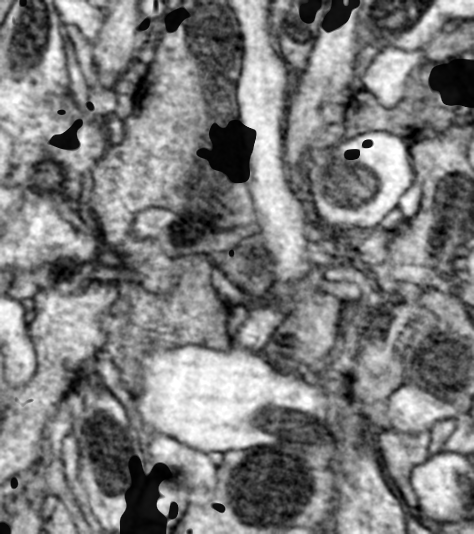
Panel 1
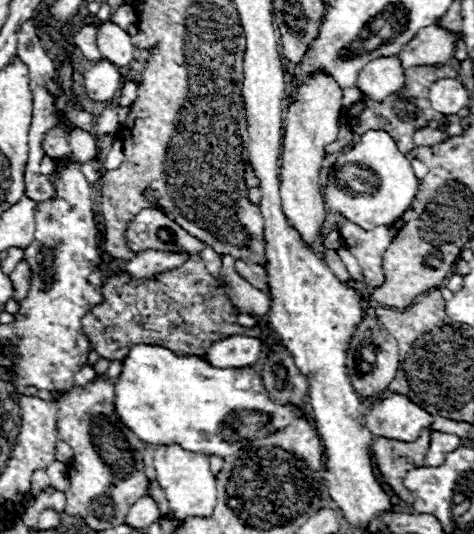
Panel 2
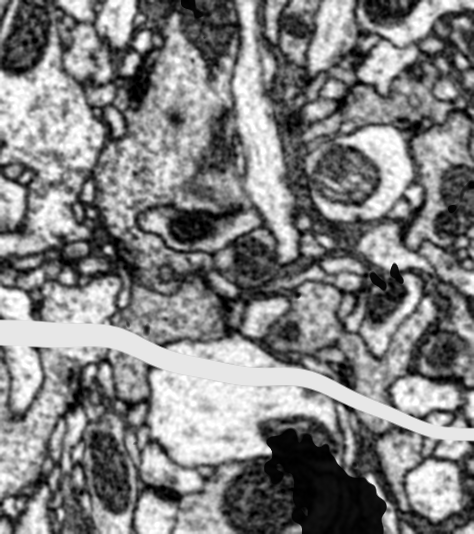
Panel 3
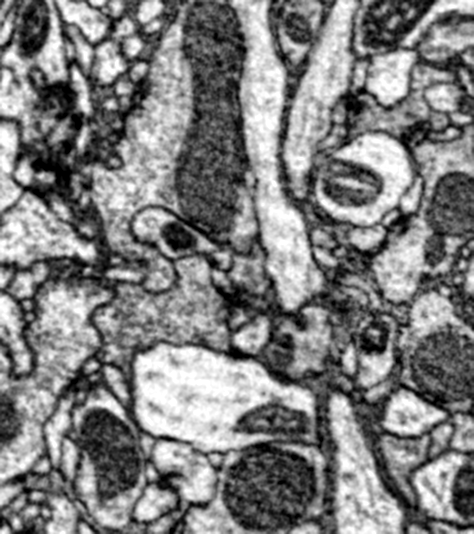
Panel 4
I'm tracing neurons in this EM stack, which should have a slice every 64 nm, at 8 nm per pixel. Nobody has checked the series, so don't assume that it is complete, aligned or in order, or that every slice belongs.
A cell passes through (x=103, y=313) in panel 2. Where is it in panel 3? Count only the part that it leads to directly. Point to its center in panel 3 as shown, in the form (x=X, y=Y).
(x=154, y=319)

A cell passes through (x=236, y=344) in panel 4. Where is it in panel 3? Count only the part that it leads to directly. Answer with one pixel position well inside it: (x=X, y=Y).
(x=260, y=313)

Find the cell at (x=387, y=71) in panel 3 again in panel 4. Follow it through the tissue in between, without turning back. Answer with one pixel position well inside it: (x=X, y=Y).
(x=388, y=80)

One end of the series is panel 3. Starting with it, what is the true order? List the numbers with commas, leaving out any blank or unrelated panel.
3, 1, 4, 2

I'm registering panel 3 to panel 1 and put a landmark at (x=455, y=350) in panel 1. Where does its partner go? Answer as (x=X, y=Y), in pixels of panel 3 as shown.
(x=453, y=341)

